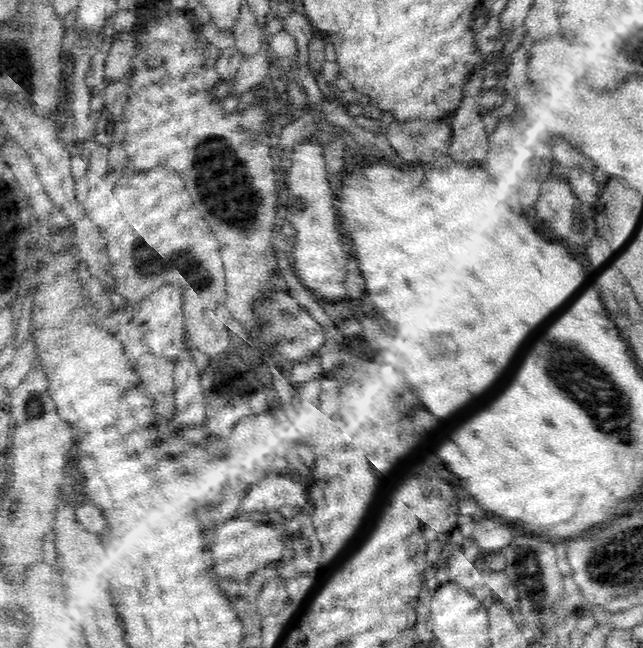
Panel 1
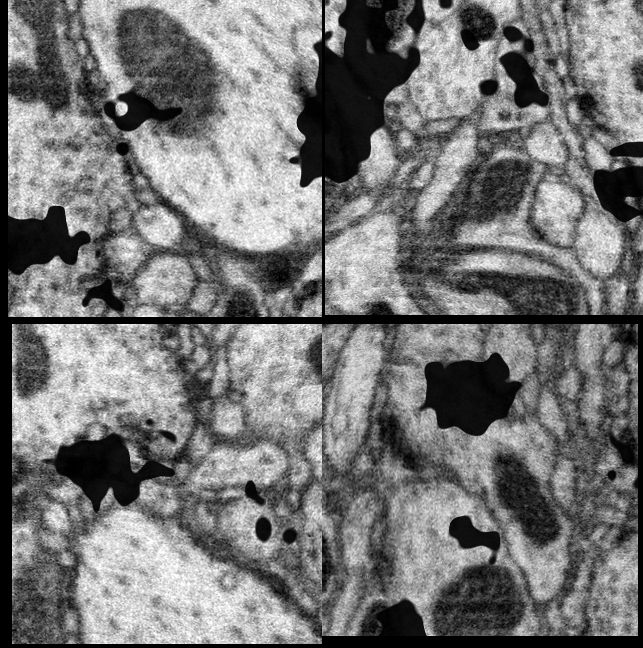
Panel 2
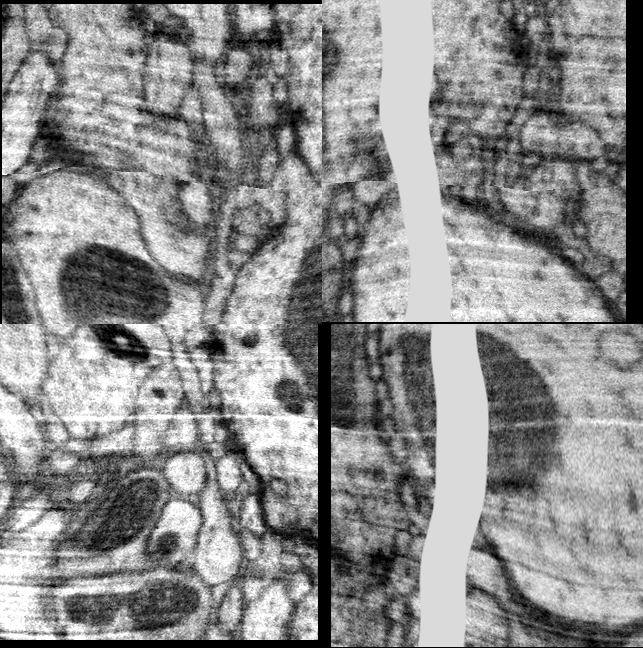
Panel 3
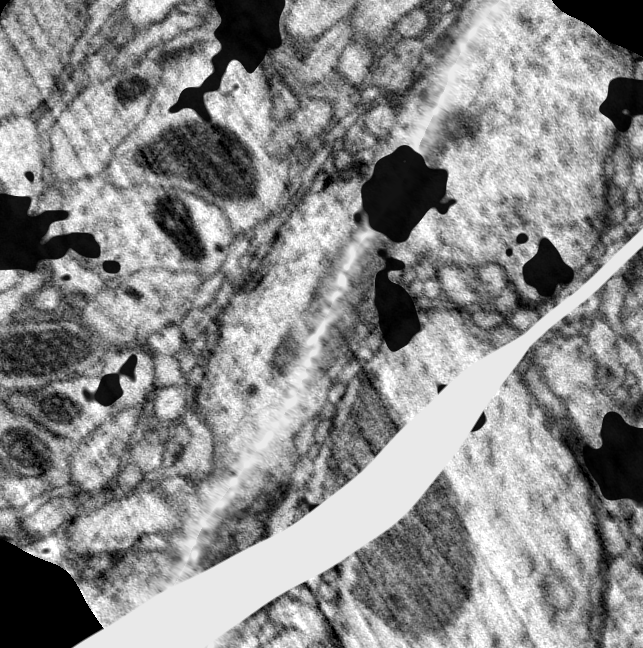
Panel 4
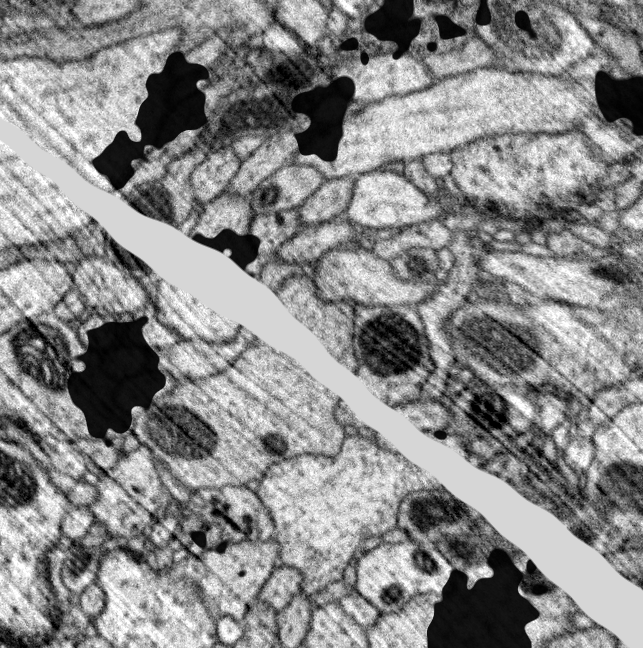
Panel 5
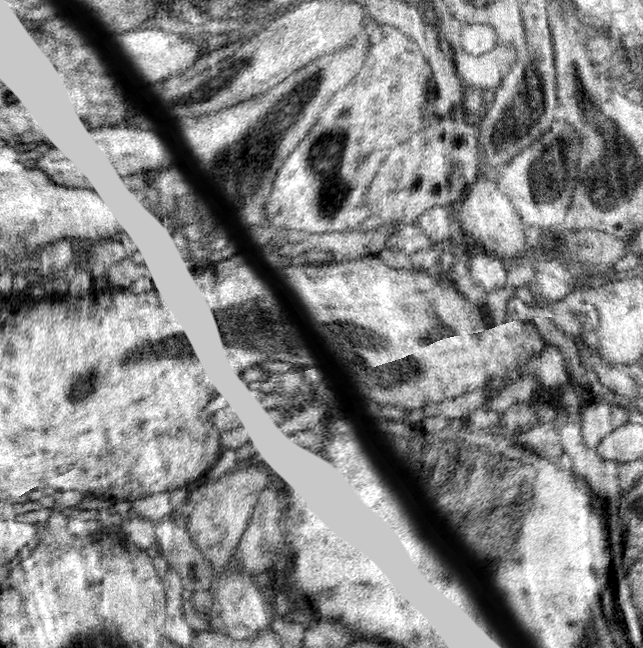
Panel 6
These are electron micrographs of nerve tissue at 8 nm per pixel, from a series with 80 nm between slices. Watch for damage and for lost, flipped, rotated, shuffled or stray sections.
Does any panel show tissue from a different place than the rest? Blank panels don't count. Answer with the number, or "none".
5

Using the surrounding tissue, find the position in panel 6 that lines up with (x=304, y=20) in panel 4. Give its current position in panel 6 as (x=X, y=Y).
(x=126, y=151)

